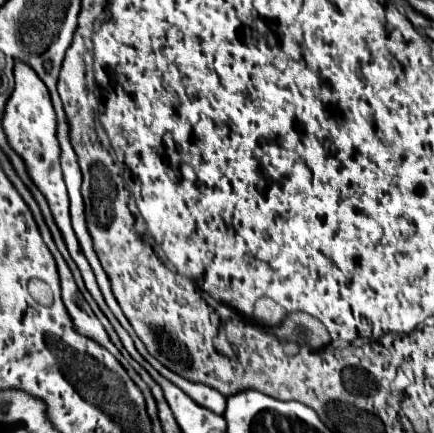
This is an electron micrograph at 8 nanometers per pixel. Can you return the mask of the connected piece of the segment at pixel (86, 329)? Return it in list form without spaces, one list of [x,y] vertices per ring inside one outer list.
[[[57,249],[53,251],[53,257],[55,257],[55,263],[57,263],[57,271],[59,271],[61,299],[63,299],[65,309],[67,309],[67,313],[69,313],[73,325],[75,325],[75,331],[77,331],[79,335],[87,337],[87,339],[93,339],[95,343],[99,343],[101,347],[105,347],[109,353],[113,353],[117,361],[121,361],[125,367],[129,367],[127,361],[123,359],[123,355],[117,351],[117,347],[109,341],[109,337],[107,337],[103,325],[101,325],[99,319],[93,315],[93,311],[91,311],[91,307],[87,305],[87,301],[79,295],[79,289],[77,289],[73,277],[71,277],[71,271],[69,271],[65,259],[61,257],[61,253],[59,253]]]

